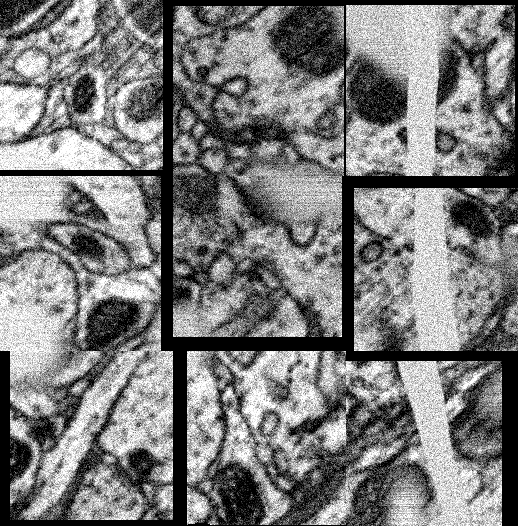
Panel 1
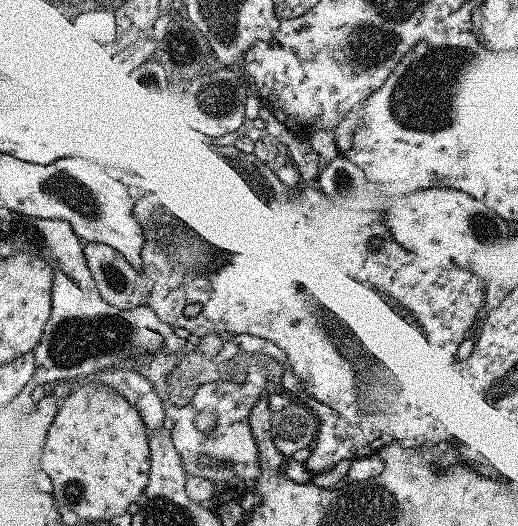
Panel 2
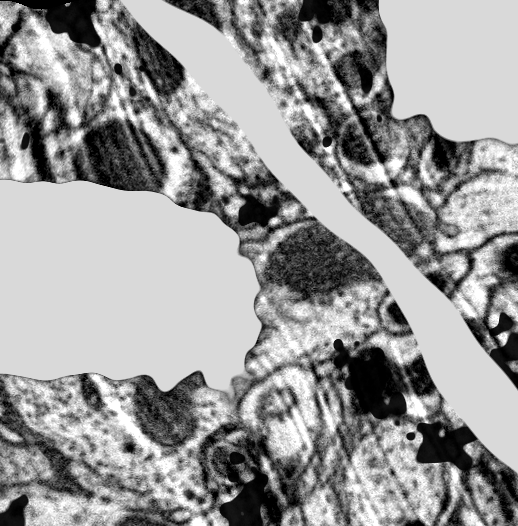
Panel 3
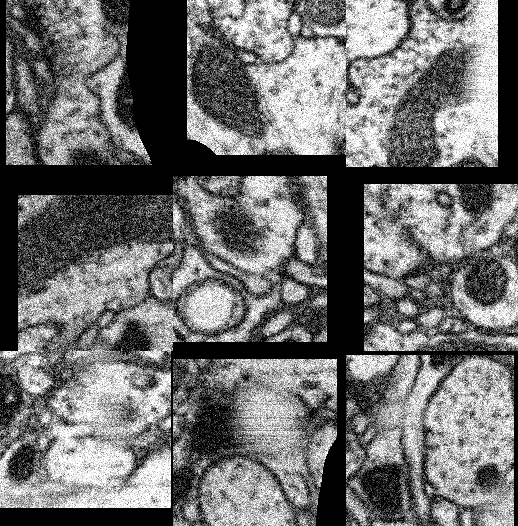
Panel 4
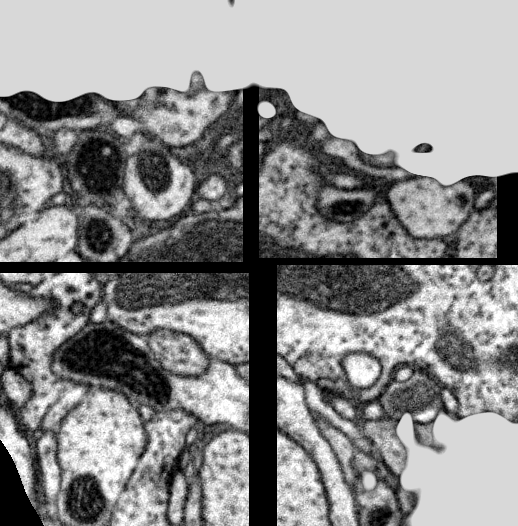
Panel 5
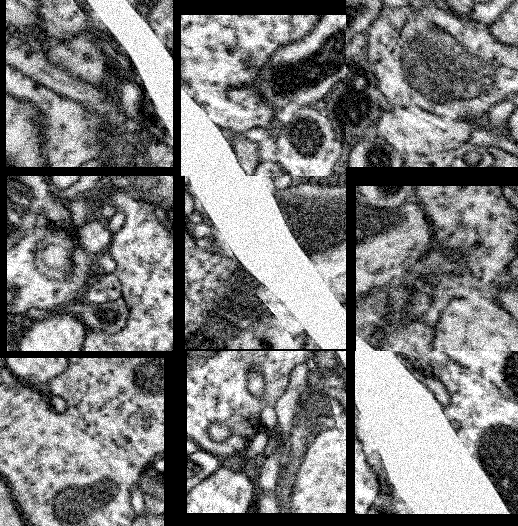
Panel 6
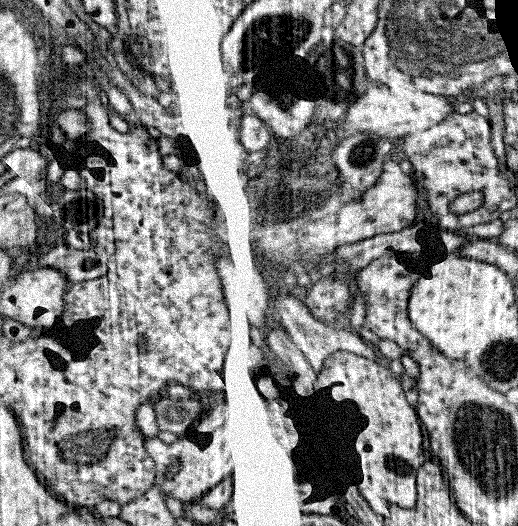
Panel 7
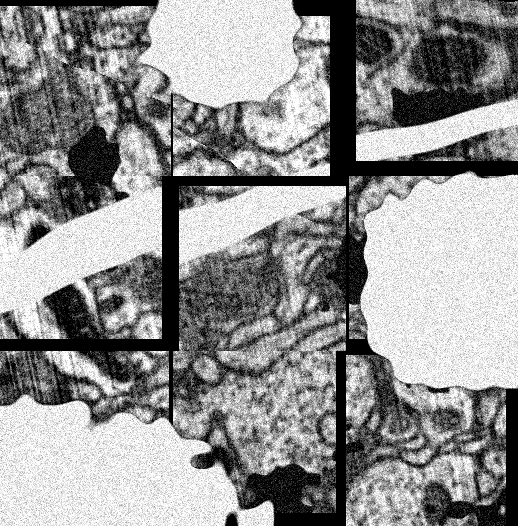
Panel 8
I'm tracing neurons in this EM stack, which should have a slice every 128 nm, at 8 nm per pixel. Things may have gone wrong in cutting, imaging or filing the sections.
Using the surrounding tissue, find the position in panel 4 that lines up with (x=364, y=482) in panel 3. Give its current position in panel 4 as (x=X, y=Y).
(x=450, y=417)

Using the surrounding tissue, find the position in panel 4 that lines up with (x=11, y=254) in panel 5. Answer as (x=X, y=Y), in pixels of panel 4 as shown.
(x=103, y=466)

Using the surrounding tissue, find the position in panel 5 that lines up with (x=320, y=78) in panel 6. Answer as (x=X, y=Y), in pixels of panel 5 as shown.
(x=121, y=119)

